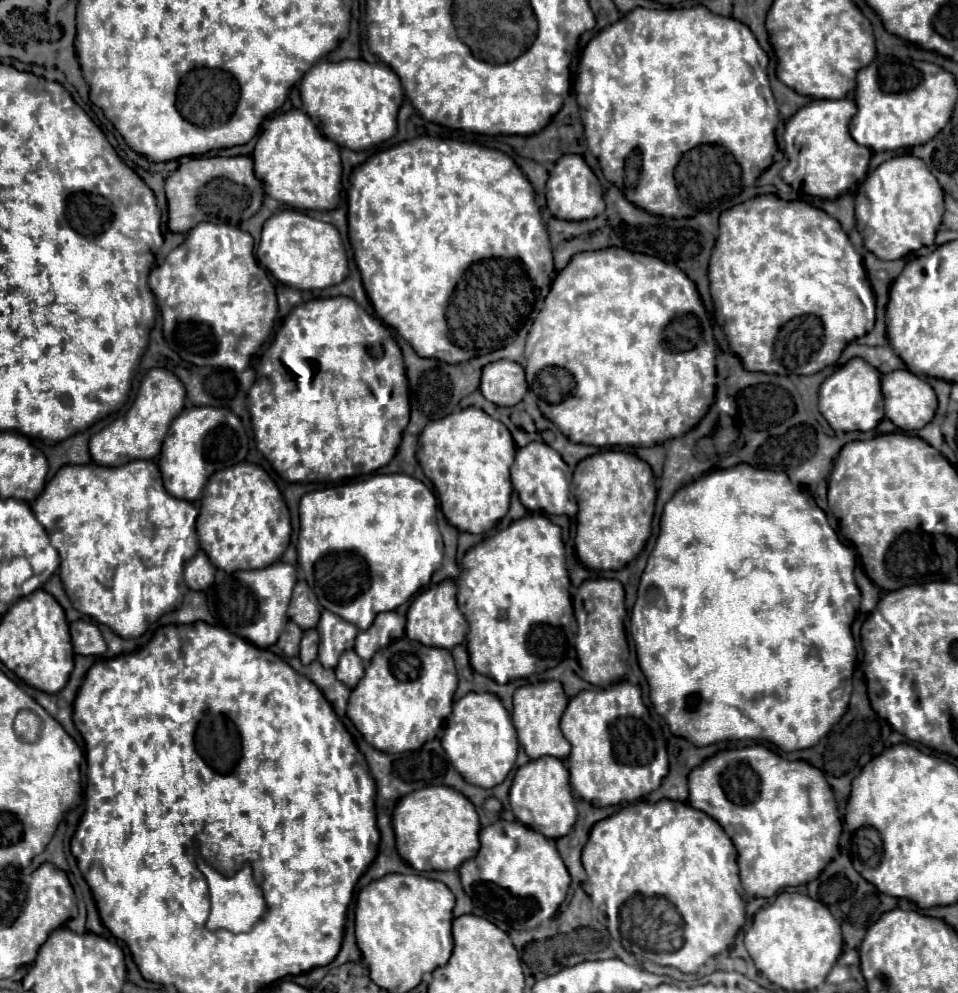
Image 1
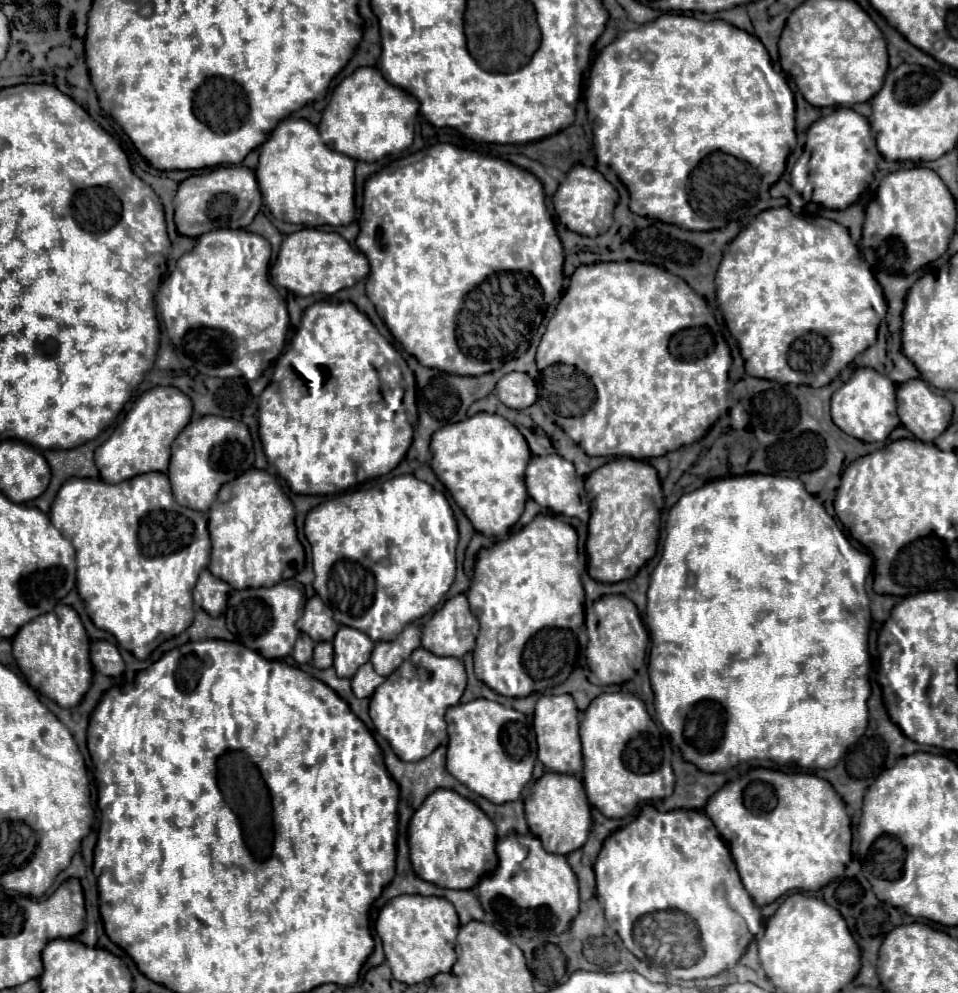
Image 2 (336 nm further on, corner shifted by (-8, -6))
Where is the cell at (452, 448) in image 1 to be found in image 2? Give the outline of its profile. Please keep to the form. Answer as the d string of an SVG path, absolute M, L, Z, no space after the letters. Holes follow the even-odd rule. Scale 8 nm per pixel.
M478 412L472 418L440 428L430 442L432 470L448 488L472 526L484 536L504 536L518 522L528 500L524 470L530 448L524 436L498 414Z

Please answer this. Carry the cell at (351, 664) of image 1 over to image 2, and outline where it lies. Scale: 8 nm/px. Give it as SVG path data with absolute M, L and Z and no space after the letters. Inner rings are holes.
M366 662L364 666L358 668L358 672L352 678L352 690L356 694L356 698L370 698L374 694L374 690L384 682L384 676L376 674L372 664Z

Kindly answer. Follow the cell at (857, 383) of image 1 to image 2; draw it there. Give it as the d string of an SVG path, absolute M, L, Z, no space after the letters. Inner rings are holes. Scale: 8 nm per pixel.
M858 368L852 378L832 394L830 414L834 424L864 442L886 440L888 434L900 424L896 414L896 384L874 368Z

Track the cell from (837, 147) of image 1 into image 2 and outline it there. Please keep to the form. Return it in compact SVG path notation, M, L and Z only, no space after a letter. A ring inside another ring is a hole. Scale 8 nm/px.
M840 108L824 118L818 118L806 134L804 152L790 173L791 186L806 202L814 200L830 210L848 208L870 186L880 156L870 134L868 120L850 108Z

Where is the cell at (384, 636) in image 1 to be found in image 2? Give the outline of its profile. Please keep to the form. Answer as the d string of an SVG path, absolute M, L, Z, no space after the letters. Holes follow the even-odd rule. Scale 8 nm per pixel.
M414 624L404 626L400 636L392 642L378 642L372 650L372 666L378 674L388 676L392 674L416 648L420 646L420 628Z

